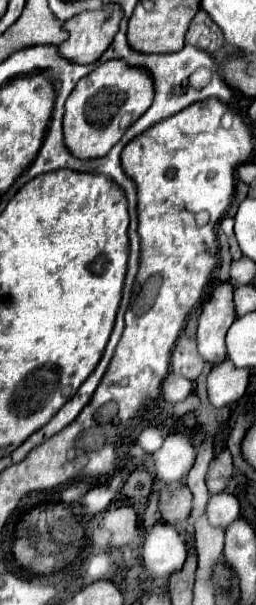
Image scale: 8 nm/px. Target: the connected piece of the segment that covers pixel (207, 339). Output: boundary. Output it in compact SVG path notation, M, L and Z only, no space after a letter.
M229 281L219 283L209 301L203 307L203 313L199 317L199 329L197 329L197 345L199 353L209 363L219 363L227 357L225 353L225 335L233 321L237 319L235 305L233 305L233 285Z

